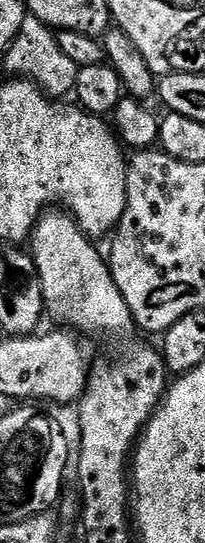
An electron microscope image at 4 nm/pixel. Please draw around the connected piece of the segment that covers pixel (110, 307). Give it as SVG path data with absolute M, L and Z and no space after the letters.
M49 209L38 219L31 232L31 254L35 264L35 278L41 284L48 314L58 319L58 324L74 332L90 331L93 335L117 335L124 327L134 326L131 309L123 301L123 293L115 285L113 275L104 254L96 251L94 240L81 231L81 226L73 220L72 215L64 209Z

